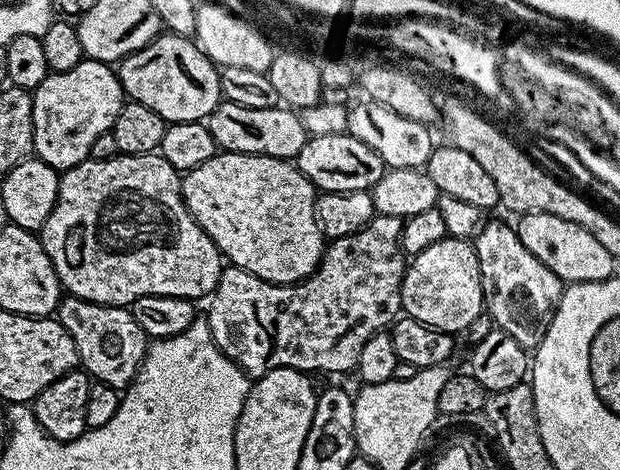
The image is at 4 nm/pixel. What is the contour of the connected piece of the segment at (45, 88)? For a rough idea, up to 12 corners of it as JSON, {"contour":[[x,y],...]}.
{"contour":[[84,58],[32,94],[34,154],[62,173],[125,102],[108,64]]}

